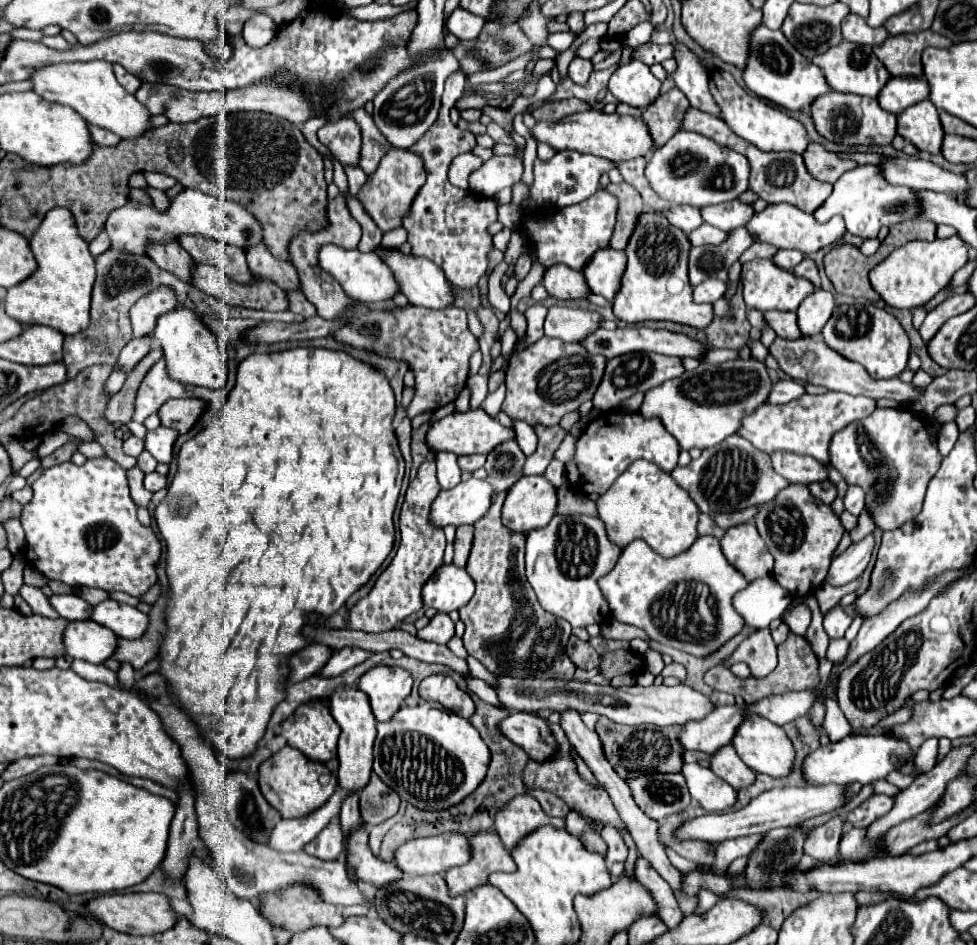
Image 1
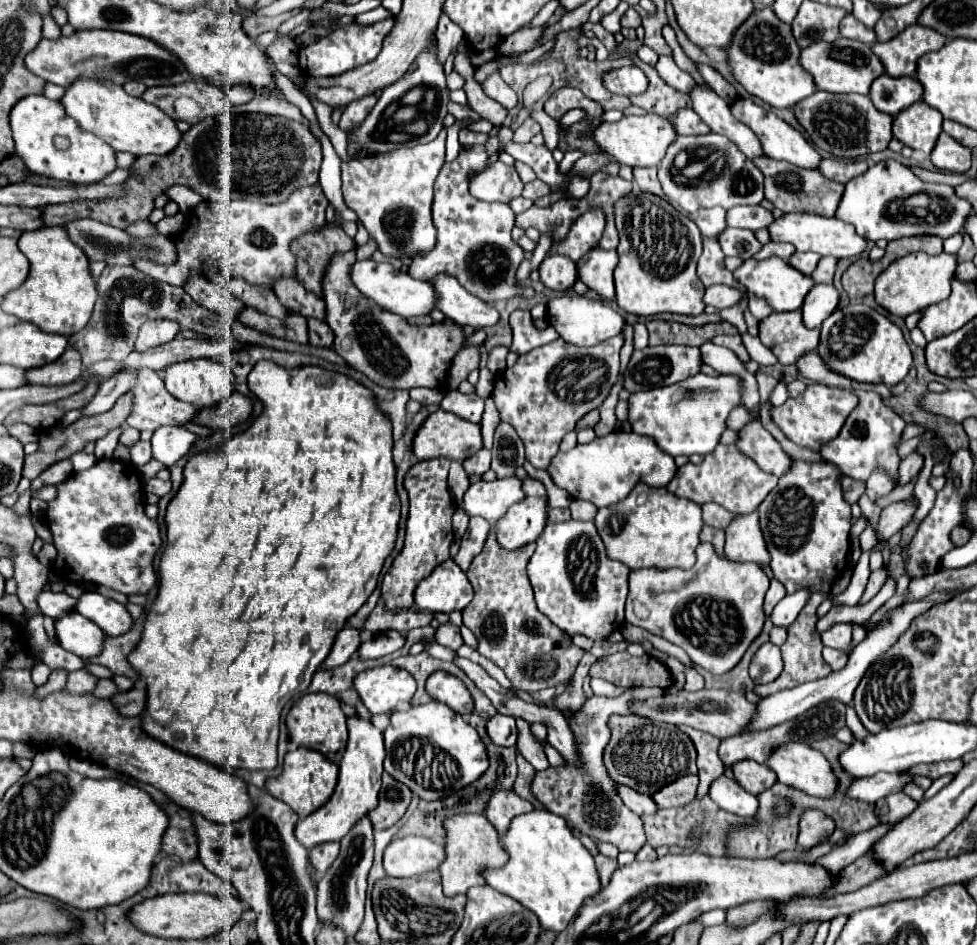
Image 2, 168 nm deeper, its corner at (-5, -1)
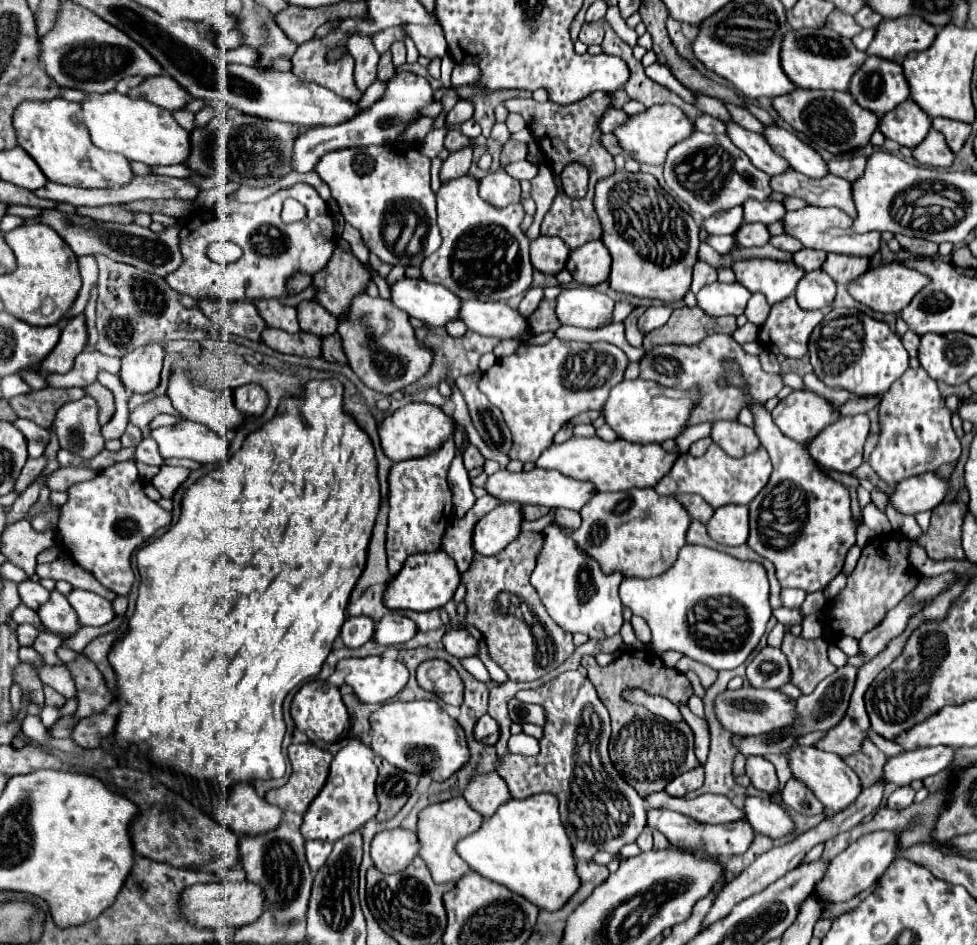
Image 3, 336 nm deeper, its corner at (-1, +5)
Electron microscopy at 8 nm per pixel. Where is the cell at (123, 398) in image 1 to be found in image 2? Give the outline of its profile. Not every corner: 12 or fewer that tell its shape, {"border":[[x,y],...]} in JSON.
{"border":[[127,392],[103,414],[83,416],[67,428],[39,436],[25,456],[23,476],[83,450],[123,426],[133,410]]}

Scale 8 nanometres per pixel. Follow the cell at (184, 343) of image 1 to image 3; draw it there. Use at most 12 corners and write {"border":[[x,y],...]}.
{"border":[[173,376],[167,396],[185,420],[221,436],[245,422],[233,396]]}

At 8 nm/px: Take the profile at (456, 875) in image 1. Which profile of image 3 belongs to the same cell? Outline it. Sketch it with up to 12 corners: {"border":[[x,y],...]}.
{"border":[[461,796],[419,812],[419,856],[437,884],[471,870],[459,838],[483,822]]}

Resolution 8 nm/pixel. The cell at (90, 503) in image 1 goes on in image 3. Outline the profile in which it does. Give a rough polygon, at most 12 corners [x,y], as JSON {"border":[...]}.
{"border":[[133,460],[69,488],[59,532],[117,596],[171,512]]}

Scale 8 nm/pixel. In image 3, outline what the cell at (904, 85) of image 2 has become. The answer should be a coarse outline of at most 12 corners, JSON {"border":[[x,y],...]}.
{"border":[[869,56],[849,82],[879,118],[909,98],[901,64]]}

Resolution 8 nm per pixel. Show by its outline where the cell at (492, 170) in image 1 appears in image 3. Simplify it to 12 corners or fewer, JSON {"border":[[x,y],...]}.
{"border":[[505,170],[479,182],[479,196],[495,208],[521,202],[521,186]]}

